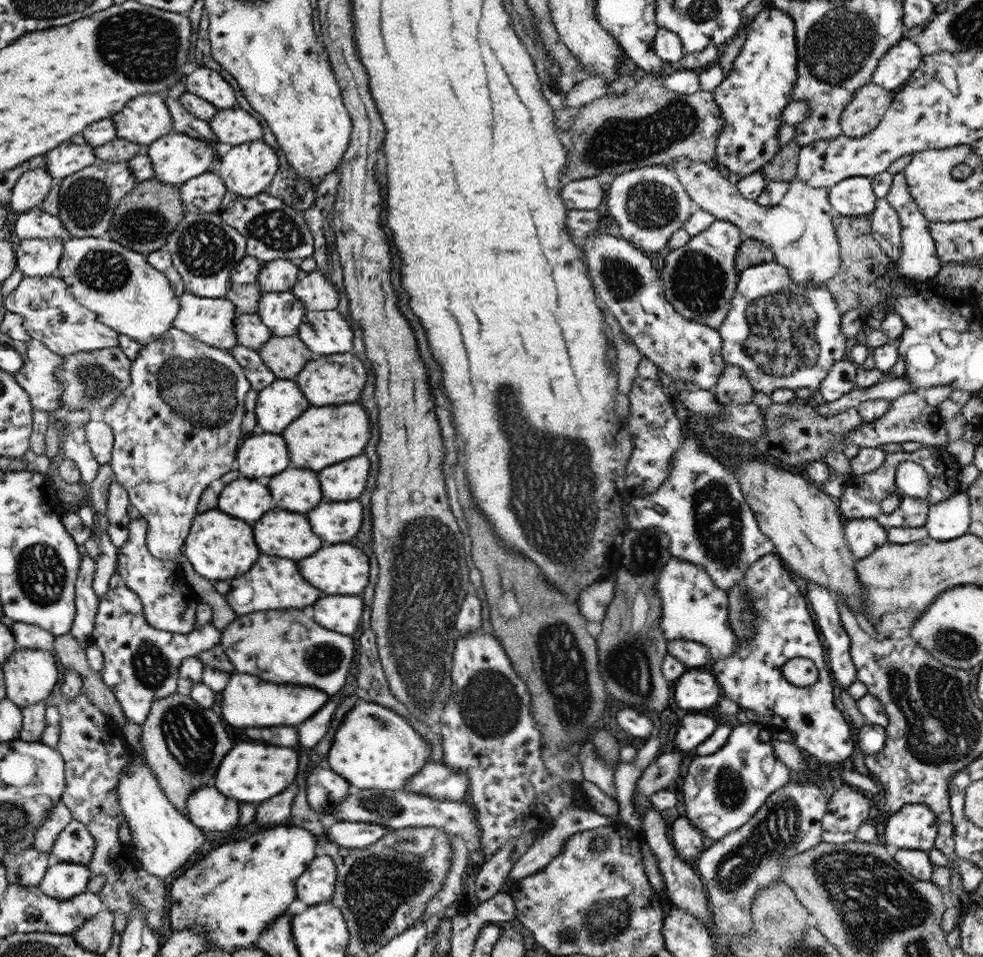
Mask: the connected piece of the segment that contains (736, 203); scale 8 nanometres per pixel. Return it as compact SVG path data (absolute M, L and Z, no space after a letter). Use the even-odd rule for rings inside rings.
M684 157L674 161L673 167L695 207L713 214L718 220L734 223L740 227L744 238L753 238L769 246L775 261L789 270L794 283L806 288L814 283L826 283L838 274L841 246L832 224L834 208L829 203L829 189L826 187L812 188L795 177L777 205L764 206L746 198L714 164Z

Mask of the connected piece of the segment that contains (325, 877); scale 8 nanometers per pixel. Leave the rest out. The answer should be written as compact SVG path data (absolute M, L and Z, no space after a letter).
M328 856L315 857L309 868L298 878L297 897L308 907L326 903L337 884L337 866Z

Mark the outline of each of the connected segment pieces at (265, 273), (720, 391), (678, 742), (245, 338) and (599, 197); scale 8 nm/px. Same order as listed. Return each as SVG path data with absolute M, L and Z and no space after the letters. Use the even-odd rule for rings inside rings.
M276 259L262 264L257 285L263 293L290 291L302 274L300 264L290 259Z
M725 364L713 391L716 401L724 406L748 405L752 403L755 394L744 371L738 366L728 364Z
M688 712L678 724L674 744L678 750L694 751L698 745L712 737L720 725L714 717Z
M257 313L237 315L235 324L238 345L242 347L258 351L273 337L273 331L265 326L264 321Z
M597 177L567 180L561 189L561 197L564 199L565 205L569 207L569 210L591 211L598 208L606 195L606 191L600 187L601 181L602 179Z

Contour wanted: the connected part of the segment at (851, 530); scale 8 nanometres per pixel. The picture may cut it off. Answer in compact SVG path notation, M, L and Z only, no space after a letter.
M874 519L844 520L843 529L843 537L856 561L872 554L887 542L887 529Z

